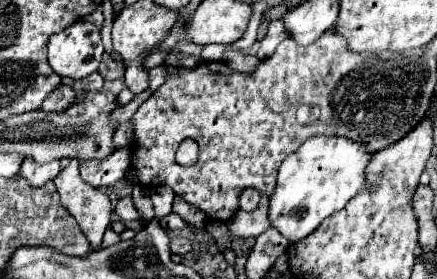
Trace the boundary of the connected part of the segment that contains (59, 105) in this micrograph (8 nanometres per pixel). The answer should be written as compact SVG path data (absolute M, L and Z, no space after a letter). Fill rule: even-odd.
M59 85L47 95L47 99L43 101L41 109L43 111L59 111L61 113L73 103L73 95L75 95L75 91L69 85Z

